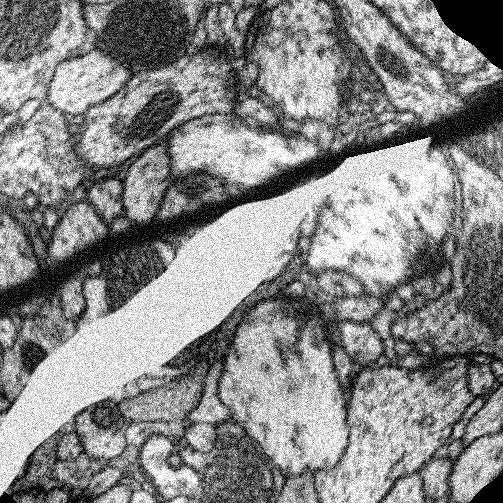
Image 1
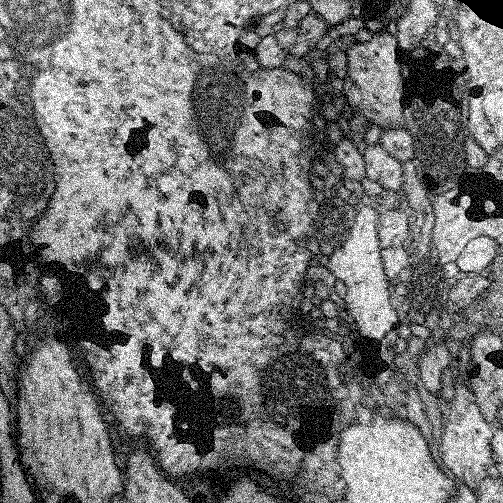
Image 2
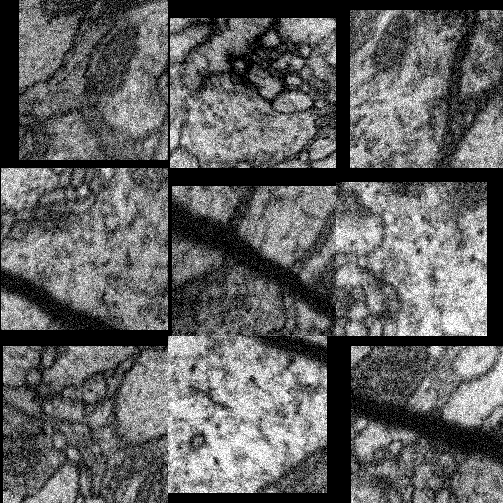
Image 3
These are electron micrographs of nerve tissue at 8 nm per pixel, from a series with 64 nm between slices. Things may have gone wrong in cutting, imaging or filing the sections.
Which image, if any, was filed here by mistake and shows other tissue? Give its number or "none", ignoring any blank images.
1

